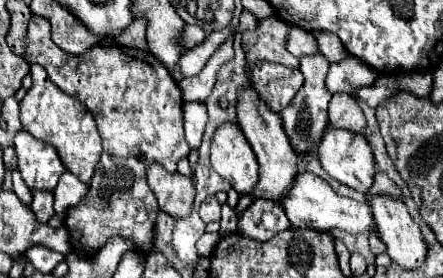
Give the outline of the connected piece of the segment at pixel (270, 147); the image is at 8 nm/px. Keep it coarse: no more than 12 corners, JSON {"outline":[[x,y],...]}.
{"outline":[[253,86],[237,92],[237,122],[259,182],[251,196],[279,200],[299,156],[281,116]]}

